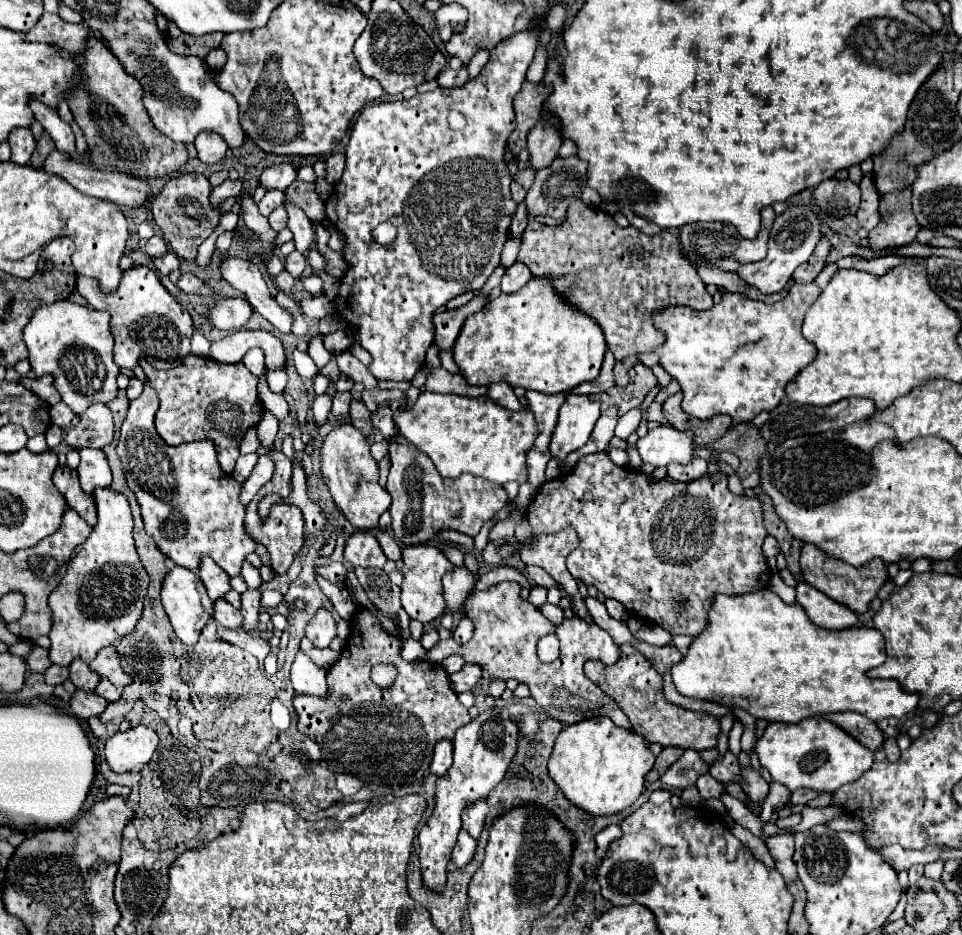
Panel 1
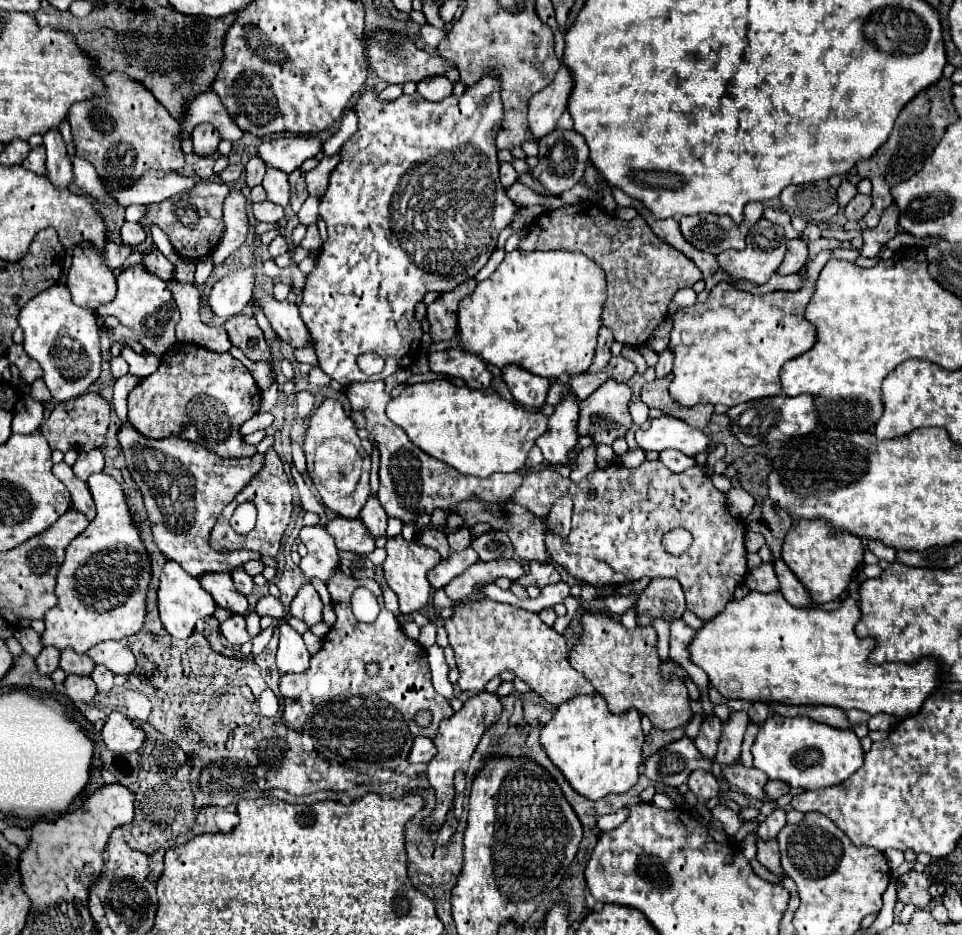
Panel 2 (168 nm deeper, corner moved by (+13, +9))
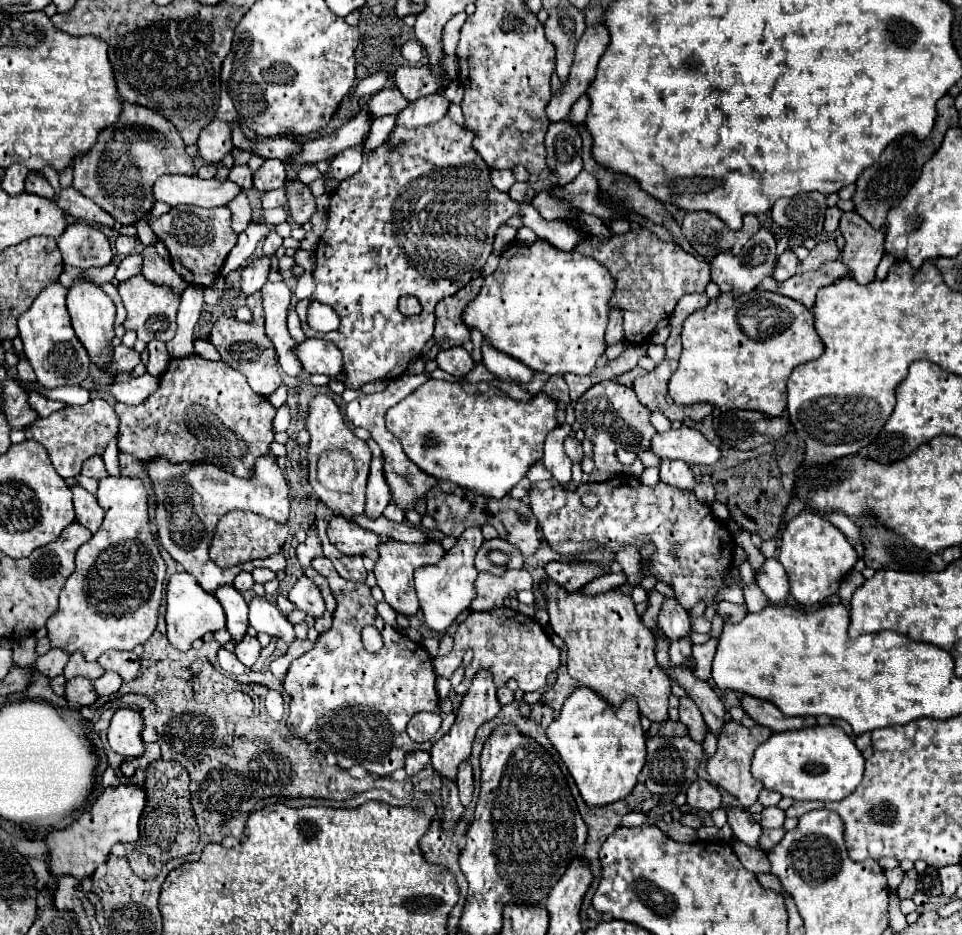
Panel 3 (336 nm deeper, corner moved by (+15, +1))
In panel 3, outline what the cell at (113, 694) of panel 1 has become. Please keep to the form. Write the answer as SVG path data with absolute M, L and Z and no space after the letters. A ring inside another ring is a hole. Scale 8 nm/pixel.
M105 672L101 678L97 678L93 682L93 686L95 686L95 692L99 696L111 696L111 694L115 694L119 690L121 678L115 672Z

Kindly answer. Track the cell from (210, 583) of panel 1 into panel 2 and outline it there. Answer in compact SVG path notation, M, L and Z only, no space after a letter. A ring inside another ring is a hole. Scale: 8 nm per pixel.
M211 572L209 576L201 576L199 582L213 596L217 606L229 610L231 614L241 614L243 616L247 612L247 606L249 606L247 598L241 592L237 592L229 574Z

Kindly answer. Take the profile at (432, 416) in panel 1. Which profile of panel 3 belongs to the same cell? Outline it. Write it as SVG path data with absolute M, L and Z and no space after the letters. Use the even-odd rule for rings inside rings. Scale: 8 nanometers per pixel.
M427 380L427 382L425 382L423 386L419 386L413 394L409 394L409 396L403 398L399 404L395 404L393 408L389 408L385 420L387 420L387 430L393 432L393 434L399 438L399 442L403 444L405 454L407 454L423 472L427 472L427 474L431 474L431 476L435 476L435 478L439 478L439 480L451 480L451 482L461 484L463 488L469 488L469 490L477 490L479 494L489 494L489 496L493 496L493 498L501 498L501 496L505 496L505 494L525 476L527 468L529 468L535 460L541 460L541 458L543 458L543 440L545 440L545 436L557 426L557 422L555 422L555 408L557 408L557 404L555 404L547 394L543 394L543 392L537 394L537 402L523 404L523 402L511 400L507 394L503 394L503 392L497 390L497 388L491 388L491 394L489 394L489 384L487 384L487 382L477 382L477 384L467 384L467 382L463 382L463 384L461 384L461 382L445 382L445 380Z

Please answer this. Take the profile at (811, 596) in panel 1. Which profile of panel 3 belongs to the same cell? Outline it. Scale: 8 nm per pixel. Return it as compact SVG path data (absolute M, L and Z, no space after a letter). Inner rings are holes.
M767 558L763 568L757 572L757 582L765 596L773 604L785 604L789 596L789 582L783 566L779 564L777 558Z

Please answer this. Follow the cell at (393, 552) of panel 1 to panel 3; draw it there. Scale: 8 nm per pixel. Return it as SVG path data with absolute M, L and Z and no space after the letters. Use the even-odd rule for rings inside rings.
M373 458L371 460L371 472L369 472L369 482L367 482L367 506L365 506L365 514L375 520L377 516L383 514L385 506L391 500L391 492L389 486L383 478L383 462L381 458Z

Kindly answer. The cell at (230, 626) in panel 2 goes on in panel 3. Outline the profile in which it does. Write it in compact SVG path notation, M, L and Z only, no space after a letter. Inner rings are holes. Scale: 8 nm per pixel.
M245 634L241 642L235 642L235 656L245 666L253 666L257 656L259 656L259 652L261 652L261 644L257 642L257 638L253 638L249 634Z

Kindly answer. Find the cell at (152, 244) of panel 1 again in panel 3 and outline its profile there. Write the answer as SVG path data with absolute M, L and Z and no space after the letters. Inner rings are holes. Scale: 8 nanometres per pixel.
M119 236L115 240L115 250L119 256L129 256L135 246L137 246L137 238L131 238L131 236Z

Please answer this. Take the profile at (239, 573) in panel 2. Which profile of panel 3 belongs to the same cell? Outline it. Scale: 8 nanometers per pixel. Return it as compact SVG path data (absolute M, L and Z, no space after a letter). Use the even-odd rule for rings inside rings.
M239 572L239 574L235 576L235 582L233 582L233 586L235 586L239 592L247 592L247 590L251 590L253 584L255 584L255 582L253 582L251 572Z

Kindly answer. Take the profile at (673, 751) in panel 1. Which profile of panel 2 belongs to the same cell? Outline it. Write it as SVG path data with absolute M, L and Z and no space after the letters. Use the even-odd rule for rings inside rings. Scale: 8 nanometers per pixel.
M651 728L651 732L645 736L645 744L643 744L643 758L655 754L661 746L671 744L679 738L685 736L685 728L675 728L675 730L661 730L661 728Z

